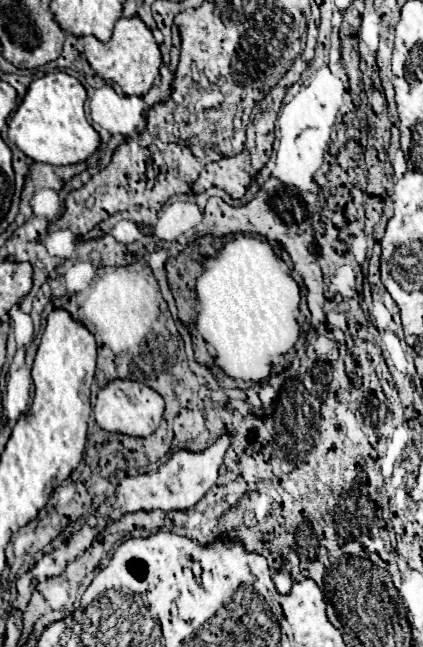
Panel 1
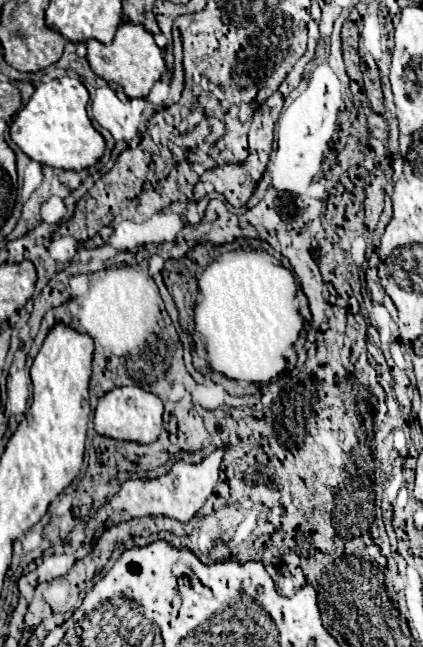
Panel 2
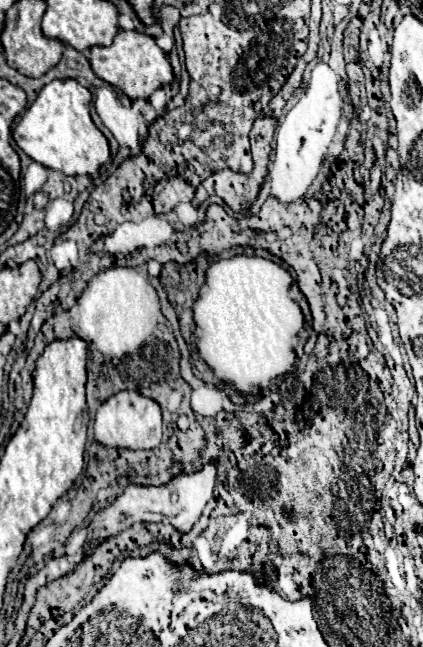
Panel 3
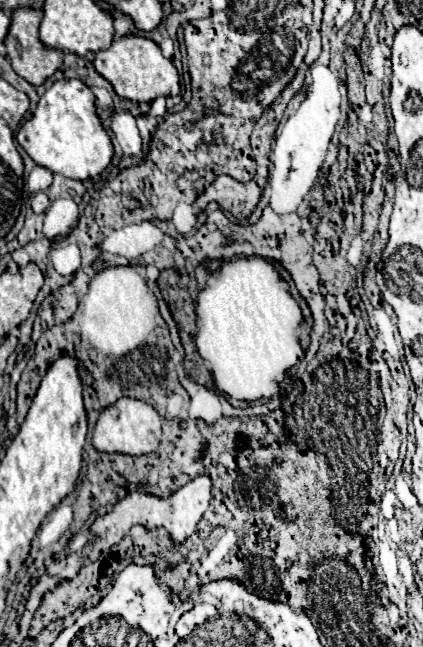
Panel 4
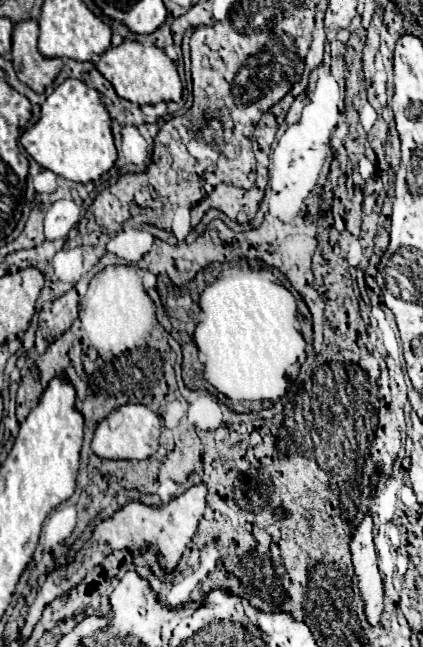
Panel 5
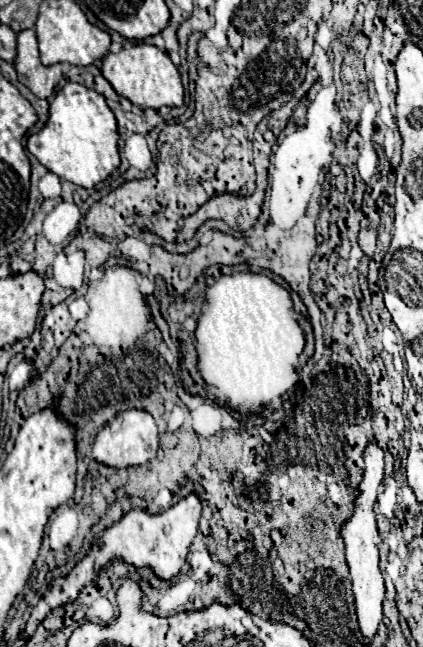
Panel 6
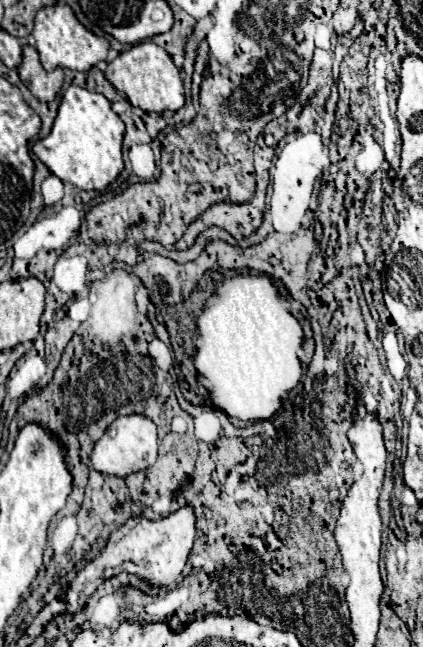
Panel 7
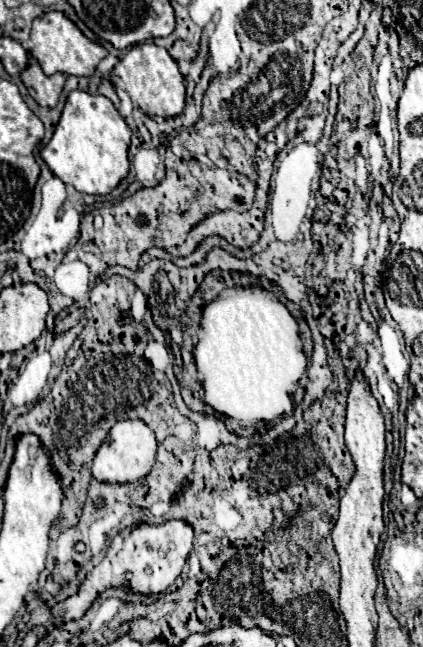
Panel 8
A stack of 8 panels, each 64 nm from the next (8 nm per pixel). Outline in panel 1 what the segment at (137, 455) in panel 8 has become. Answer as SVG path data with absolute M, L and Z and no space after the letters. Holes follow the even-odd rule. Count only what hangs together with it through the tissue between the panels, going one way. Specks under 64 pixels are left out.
M112 380L106 382L106 386L100 388L98 398L96 398L96 406L94 406L94 414L96 414L96 424L108 432L120 432L120 434L128 434L128 436L150 436L160 420L162 420L162 412L164 412L164 400L162 396L148 388L146 384L140 384L138 380Z

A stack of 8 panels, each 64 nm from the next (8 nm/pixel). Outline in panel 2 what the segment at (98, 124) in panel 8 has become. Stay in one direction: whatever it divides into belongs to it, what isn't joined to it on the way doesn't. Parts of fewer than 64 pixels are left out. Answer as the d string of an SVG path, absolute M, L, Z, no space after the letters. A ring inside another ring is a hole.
M62 76L40 82L28 104L14 116L10 126L12 142L32 160L64 170L82 170L92 166L104 154L104 138L94 130L88 114L88 90L78 78Z

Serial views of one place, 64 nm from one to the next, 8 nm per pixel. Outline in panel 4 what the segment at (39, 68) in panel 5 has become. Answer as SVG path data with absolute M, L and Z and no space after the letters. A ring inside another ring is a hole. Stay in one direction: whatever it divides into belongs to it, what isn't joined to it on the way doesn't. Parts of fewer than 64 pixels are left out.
M20 6L12 12L10 20L12 20L10 30L8 30L8 36L4 40L8 60L10 60L10 64L12 64L12 68L18 76L28 80L30 84L42 84L48 76L52 76L62 66L64 52L58 50L58 48L48 48L46 44L42 44L42 40L38 36L38 26L40 26L40 20L42 20L40 8Z

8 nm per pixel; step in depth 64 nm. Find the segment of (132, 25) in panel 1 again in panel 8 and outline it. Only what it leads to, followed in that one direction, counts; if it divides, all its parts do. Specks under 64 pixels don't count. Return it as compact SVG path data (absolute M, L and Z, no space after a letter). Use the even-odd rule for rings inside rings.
M144 42L132 46L124 58L110 72L110 82L114 88L128 92L130 100L150 116L178 116L184 110L184 76L178 70L176 60L168 54L166 48L156 46L154 42Z

